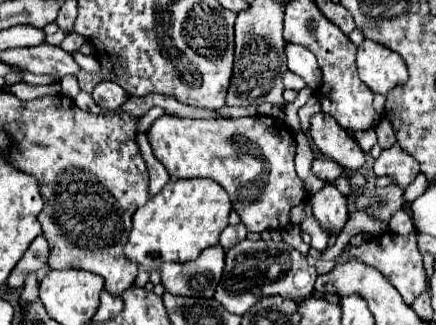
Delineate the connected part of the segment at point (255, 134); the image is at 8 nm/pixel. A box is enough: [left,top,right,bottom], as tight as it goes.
[148,114,308,232]

